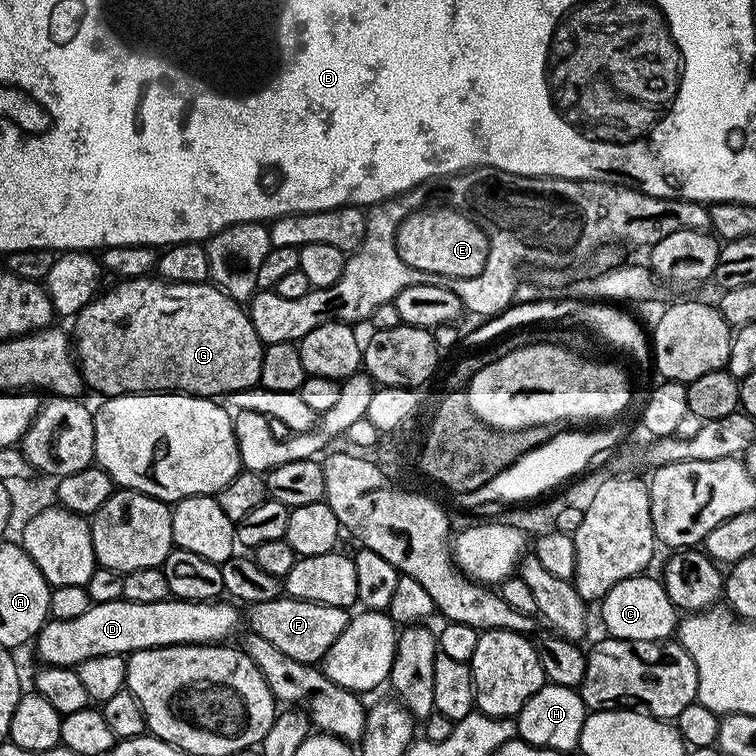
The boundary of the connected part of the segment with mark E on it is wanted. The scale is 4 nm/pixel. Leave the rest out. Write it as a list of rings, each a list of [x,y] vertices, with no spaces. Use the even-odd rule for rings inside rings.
[[[448,206],[430,209],[413,212],[396,231],[396,249],[402,262],[412,269],[428,272],[438,278],[452,279],[480,274],[489,258],[489,240],[483,228],[457,209]]]

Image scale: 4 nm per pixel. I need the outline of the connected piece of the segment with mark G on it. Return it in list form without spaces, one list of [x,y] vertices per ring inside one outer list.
[[[151,275],[140,276],[137,280],[120,280],[107,292],[101,291],[95,300],[90,301],[74,318],[74,355],[80,366],[80,376],[89,389],[101,392],[101,397],[130,396],[134,392],[187,392],[194,396],[224,398],[229,392],[241,392],[247,388],[255,388],[260,383],[262,370],[262,354],[264,348],[252,325],[247,311],[233,300],[222,289],[212,282],[191,284],[184,281],[170,281],[153,278]]]

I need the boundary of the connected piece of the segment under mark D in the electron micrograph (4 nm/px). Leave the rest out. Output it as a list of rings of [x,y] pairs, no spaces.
[[[121,598],[92,604],[81,617],[51,619],[40,629],[34,647],[43,665],[75,667],[86,658],[102,657],[103,654],[126,656],[140,649],[174,644],[221,643],[242,624],[241,611],[239,614],[229,601],[221,602],[169,598],[162,602],[138,603]]]

